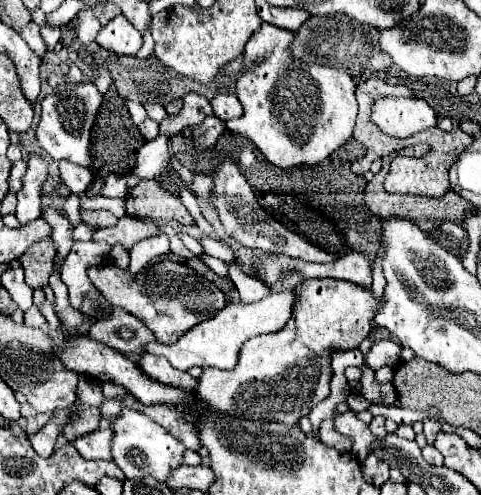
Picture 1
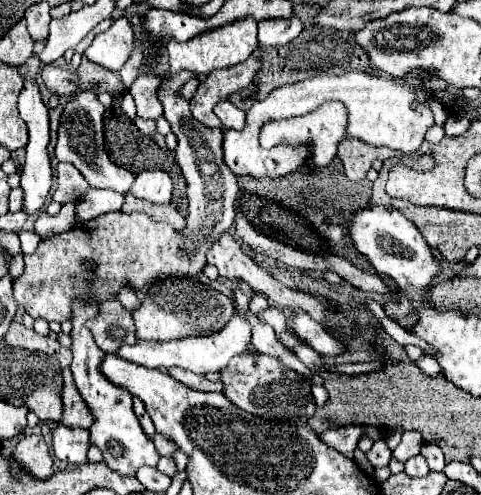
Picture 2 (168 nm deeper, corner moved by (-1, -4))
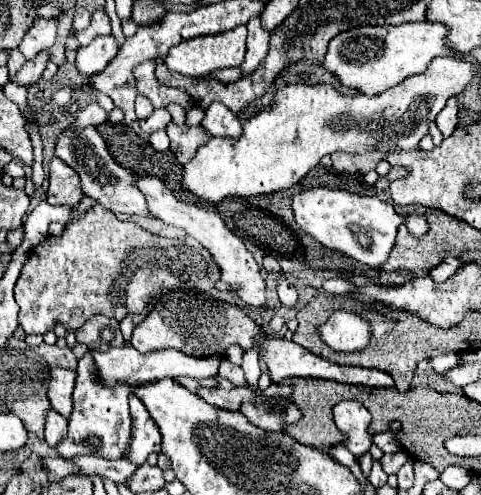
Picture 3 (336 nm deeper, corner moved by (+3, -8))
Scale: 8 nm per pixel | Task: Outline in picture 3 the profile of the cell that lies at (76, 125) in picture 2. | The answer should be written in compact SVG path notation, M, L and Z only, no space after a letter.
M84 126L76 130L64 128L56 140L54 156L76 170L82 182L82 192L86 196L98 200L104 208L112 210L114 214L122 212L122 214L132 216L132 186L122 186L122 184L128 184L132 176L122 176L122 166L110 156L108 146L96 126Z

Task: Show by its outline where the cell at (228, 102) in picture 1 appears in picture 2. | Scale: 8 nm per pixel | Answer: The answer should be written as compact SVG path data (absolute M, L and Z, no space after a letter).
M228 100L218 102L218 104L214 106L214 114L220 118L222 128L234 128L234 130L240 130L240 128L244 126L244 120L246 120L244 110L240 110L238 106L234 106L234 104L228 102Z

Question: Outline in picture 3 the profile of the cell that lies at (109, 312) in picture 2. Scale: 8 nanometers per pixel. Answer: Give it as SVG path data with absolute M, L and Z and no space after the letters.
M96 314L82 324L76 330L76 340L98 352L106 352L110 348L124 344L124 336L120 332L118 320L102 314Z

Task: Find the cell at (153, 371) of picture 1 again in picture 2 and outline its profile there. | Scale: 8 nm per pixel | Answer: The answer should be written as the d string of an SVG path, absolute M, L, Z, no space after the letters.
M170 368L168 374L170 374L172 378L176 378L178 382L186 384L186 386L192 388L192 390L222 392L222 382L214 382L214 384L212 384L210 380L206 380L206 376L198 376L198 374L194 374L194 372L188 372L188 370L182 370L182 368Z

